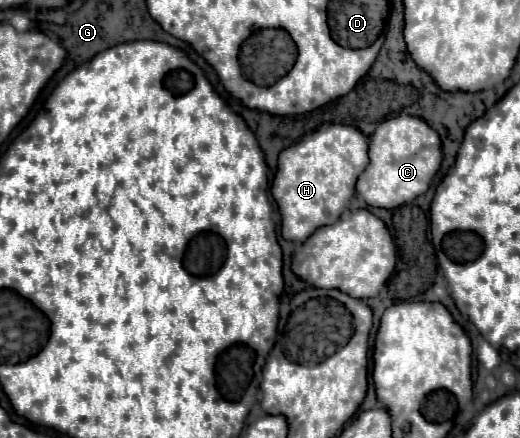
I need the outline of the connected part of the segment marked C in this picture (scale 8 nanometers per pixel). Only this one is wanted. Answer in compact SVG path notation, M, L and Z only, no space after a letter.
M394 116L378 124L370 136L370 164L360 174L356 190L376 208L396 208L424 194L442 164L442 142L434 128L418 116Z

